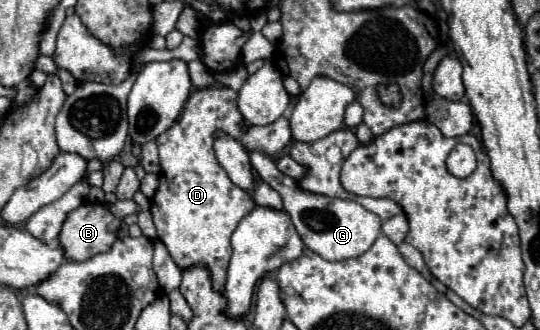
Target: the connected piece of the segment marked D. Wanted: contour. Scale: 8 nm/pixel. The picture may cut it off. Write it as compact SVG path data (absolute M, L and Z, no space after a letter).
M209 86L195 90L177 122L157 138L161 172L159 188L151 198L151 214L157 228L157 238L167 246L173 262L187 270L191 266L205 266L211 274L213 290L221 292L227 282L227 266L231 260L229 238L241 218L255 206L249 192L239 190L223 166L215 158L215 132L223 130L243 144L245 150L255 150L265 156L281 152L291 142L287 118L277 118L271 126L247 126L239 108L235 106L237 92L225 86Z

